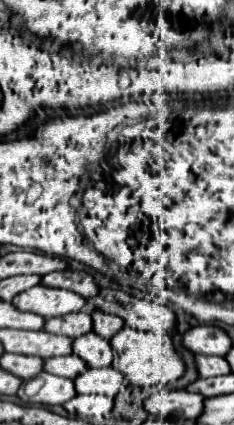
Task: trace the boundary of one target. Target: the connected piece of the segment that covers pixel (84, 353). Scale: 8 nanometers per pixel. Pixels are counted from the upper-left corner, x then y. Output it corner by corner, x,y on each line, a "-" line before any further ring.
96,333
76,337
72,341
72,353
84,359
88,367
110,367
114,361
114,351
106,339
100,339

